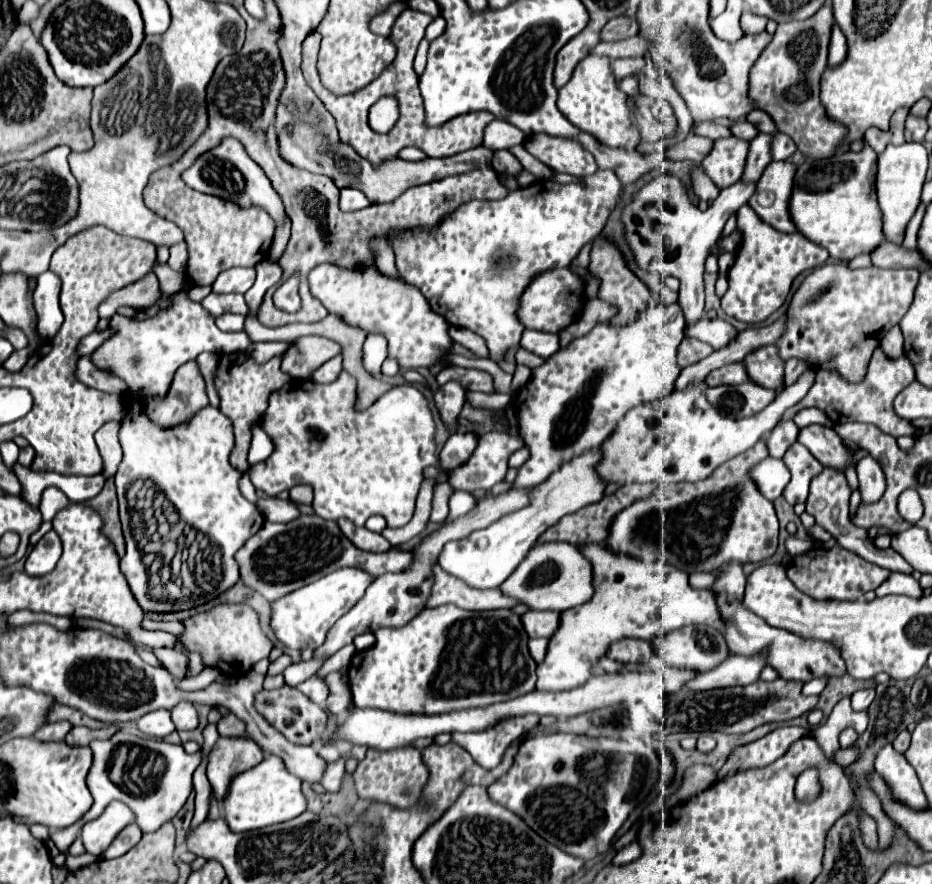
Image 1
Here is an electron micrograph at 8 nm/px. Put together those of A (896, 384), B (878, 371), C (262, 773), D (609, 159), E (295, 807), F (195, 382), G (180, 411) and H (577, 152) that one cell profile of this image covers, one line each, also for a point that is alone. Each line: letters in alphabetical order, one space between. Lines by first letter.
A B
C E
D
F G
H

